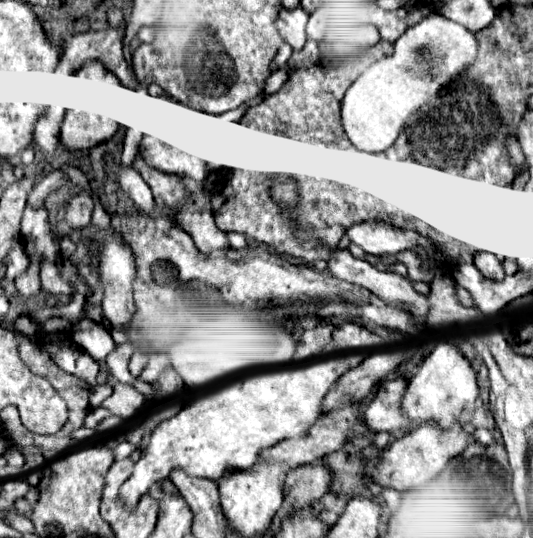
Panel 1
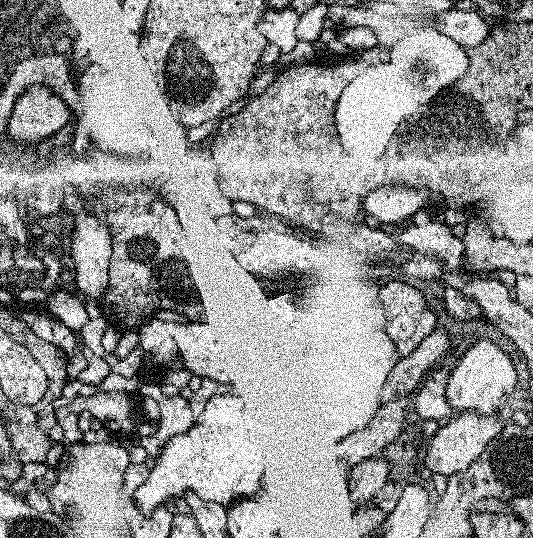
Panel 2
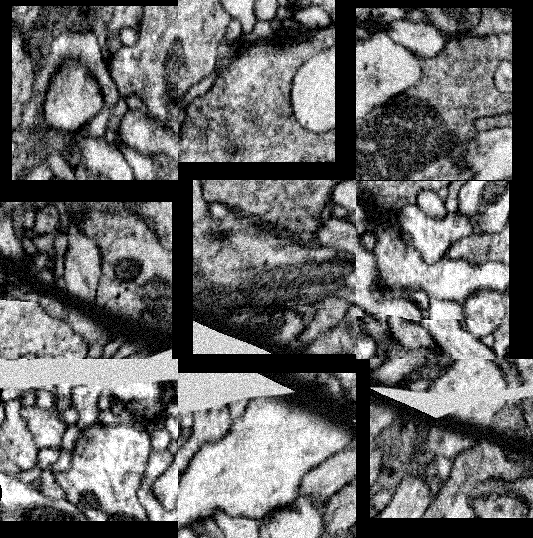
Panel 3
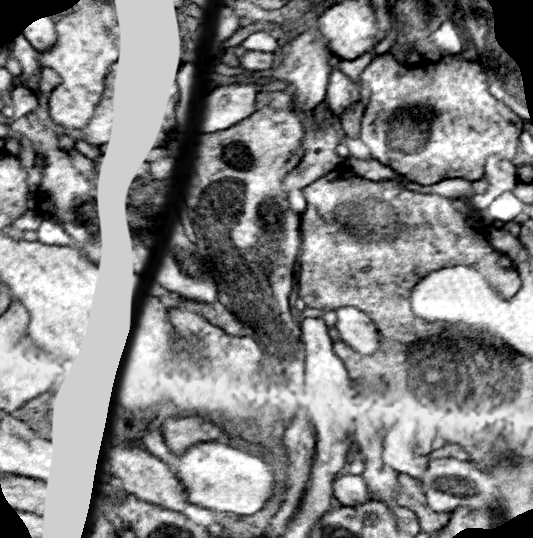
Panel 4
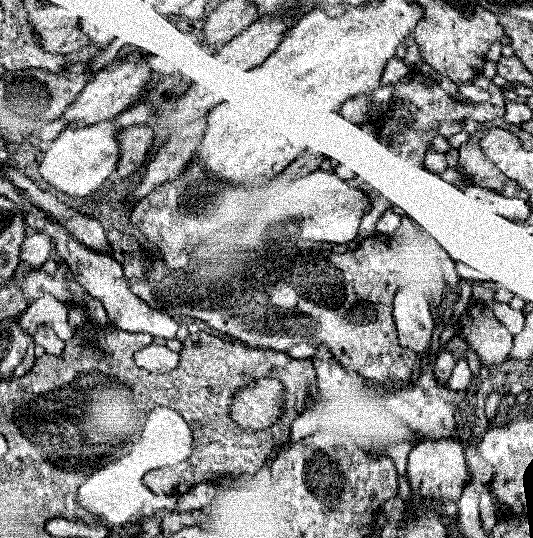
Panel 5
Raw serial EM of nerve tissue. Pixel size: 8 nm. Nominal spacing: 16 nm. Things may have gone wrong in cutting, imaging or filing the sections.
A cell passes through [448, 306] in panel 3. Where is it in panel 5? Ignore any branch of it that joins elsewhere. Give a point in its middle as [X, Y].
[34, 249]

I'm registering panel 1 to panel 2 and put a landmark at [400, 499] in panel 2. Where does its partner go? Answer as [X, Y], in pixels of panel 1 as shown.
[342, 513]

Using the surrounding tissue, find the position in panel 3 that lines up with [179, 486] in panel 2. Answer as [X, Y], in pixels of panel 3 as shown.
[206, 503]

